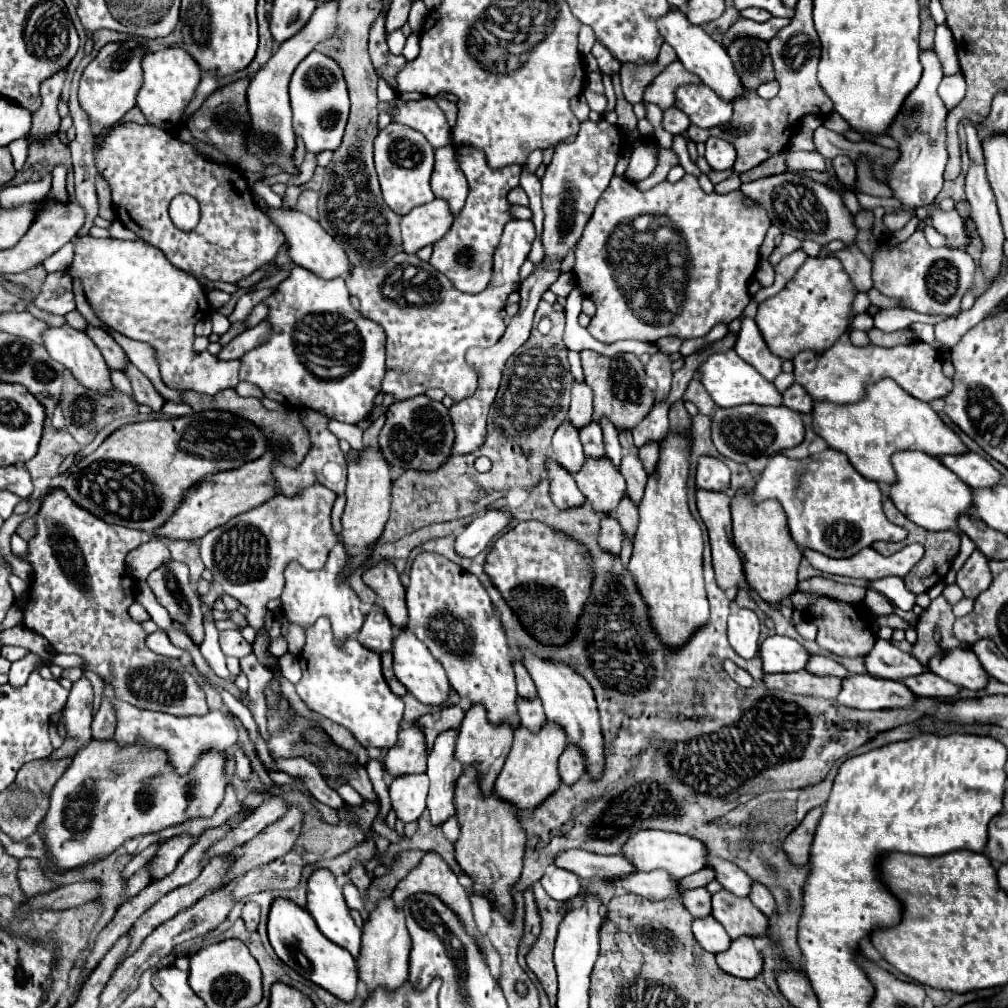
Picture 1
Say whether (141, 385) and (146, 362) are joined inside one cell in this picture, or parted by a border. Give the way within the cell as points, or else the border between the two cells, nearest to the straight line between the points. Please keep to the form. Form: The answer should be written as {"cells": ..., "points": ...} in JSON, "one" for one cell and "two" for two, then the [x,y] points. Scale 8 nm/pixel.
{"cells":"two","points":[[127,360],[134,363],[146,377],[152,380],[155,389],[164,397],[165,401]]}

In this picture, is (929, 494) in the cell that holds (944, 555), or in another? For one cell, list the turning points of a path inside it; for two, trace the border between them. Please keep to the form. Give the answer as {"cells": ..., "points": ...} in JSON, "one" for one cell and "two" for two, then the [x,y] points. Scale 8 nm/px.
{"cells":"two","points":[[907,517],[912,523],[916,523],[916,525],[920,525],[924,529],[937,532],[950,530],[960,536],[961,549],[952,563],[951,570]]}

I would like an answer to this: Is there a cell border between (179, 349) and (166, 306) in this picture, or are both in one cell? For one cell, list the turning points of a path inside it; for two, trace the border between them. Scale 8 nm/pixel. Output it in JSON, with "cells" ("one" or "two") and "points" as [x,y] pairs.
{"cells":"one","points":[[171,324]]}

